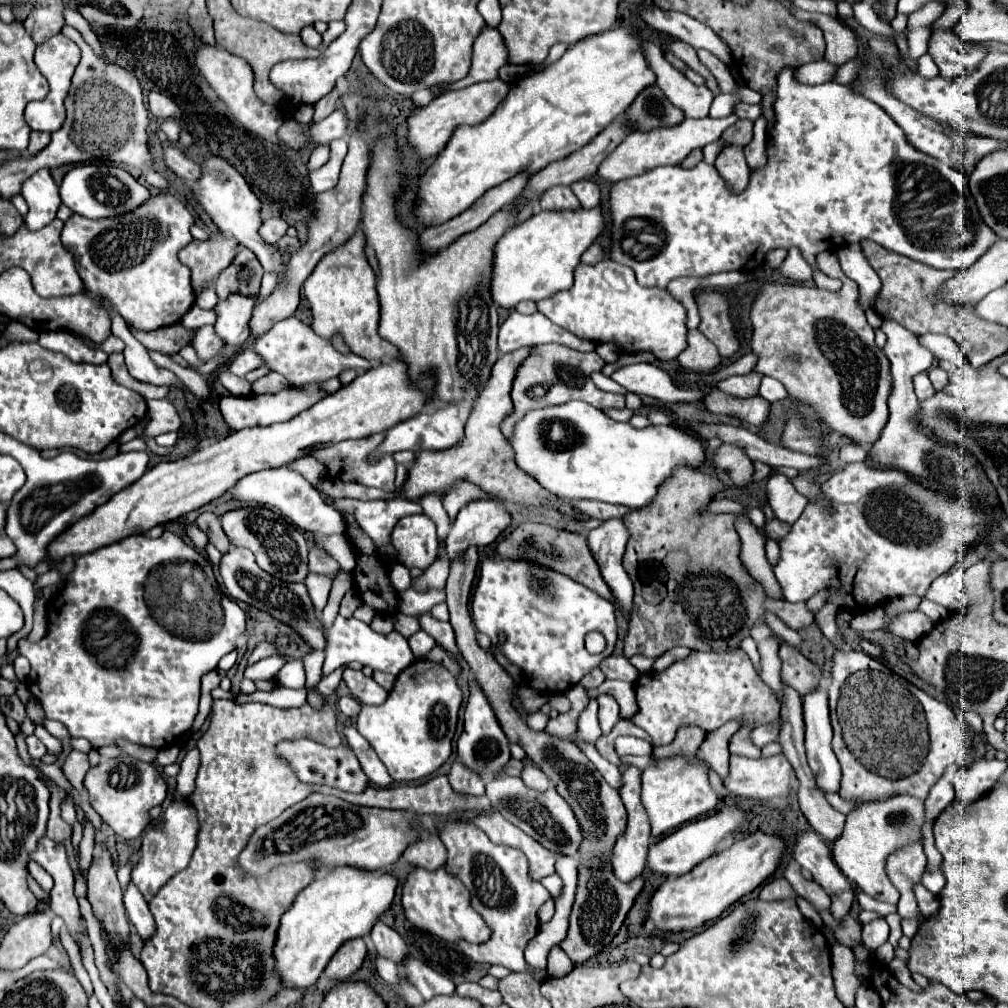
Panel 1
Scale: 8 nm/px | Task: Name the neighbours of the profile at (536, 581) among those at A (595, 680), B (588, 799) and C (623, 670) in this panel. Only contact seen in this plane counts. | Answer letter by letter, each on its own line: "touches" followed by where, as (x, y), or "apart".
A: touches (588, 673)
B: touches (471, 615)
C: touches (604, 659)

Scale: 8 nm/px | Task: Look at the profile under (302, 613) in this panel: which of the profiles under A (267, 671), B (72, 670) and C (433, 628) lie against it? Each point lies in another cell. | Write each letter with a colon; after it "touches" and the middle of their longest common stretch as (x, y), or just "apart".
A: apart
B: touches (230, 596)
C: apart

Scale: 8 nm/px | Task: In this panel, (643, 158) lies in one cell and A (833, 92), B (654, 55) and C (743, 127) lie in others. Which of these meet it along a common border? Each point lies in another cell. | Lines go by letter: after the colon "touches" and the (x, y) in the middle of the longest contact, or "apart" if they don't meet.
A: touches (646, 172)
B: touches (696, 118)
C: touches (729, 127)

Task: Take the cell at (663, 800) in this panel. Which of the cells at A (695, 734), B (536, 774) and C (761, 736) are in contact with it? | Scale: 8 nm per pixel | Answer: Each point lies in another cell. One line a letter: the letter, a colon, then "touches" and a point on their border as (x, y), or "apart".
A: touches (675, 756)
B: apart
C: apart

